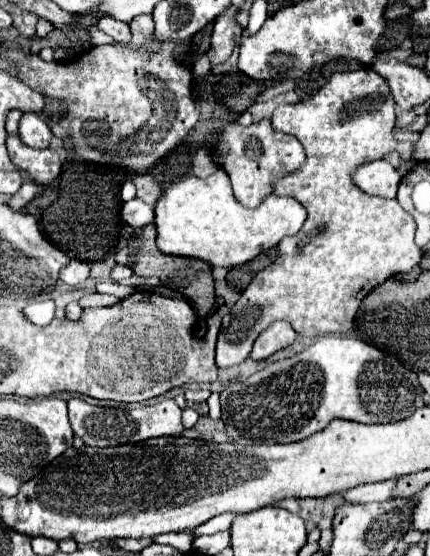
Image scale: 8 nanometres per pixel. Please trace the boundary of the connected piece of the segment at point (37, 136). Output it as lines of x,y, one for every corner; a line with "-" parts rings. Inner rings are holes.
24,113
20,119
18,137
28,147
44,149
44,147
50,147
50,141
54,135
46,123
46,117
42,117
38,113

